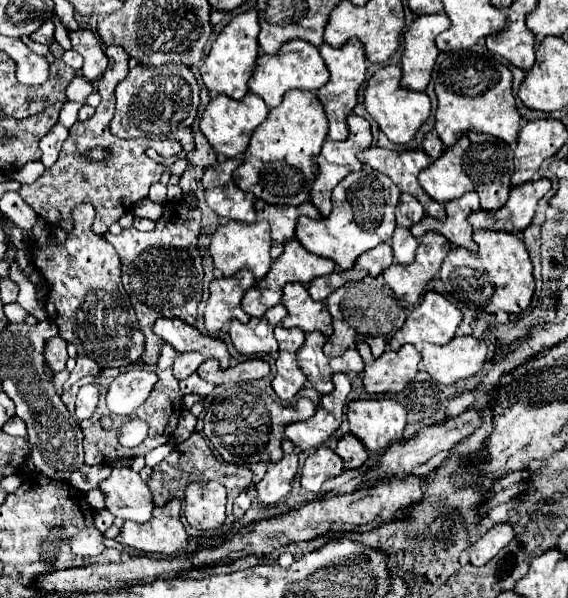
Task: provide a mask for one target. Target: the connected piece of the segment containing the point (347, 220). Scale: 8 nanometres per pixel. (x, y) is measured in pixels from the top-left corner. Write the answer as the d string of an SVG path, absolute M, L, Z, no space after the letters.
M368 164L362 170L348 174L332 192L332 214L322 220L312 220L306 216L298 218L296 238L300 244L318 256L334 260L342 270L354 266L354 260L370 250L376 248L380 242L390 244L394 232L394 210L400 200L398 186L386 178L384 174L372 170Z

